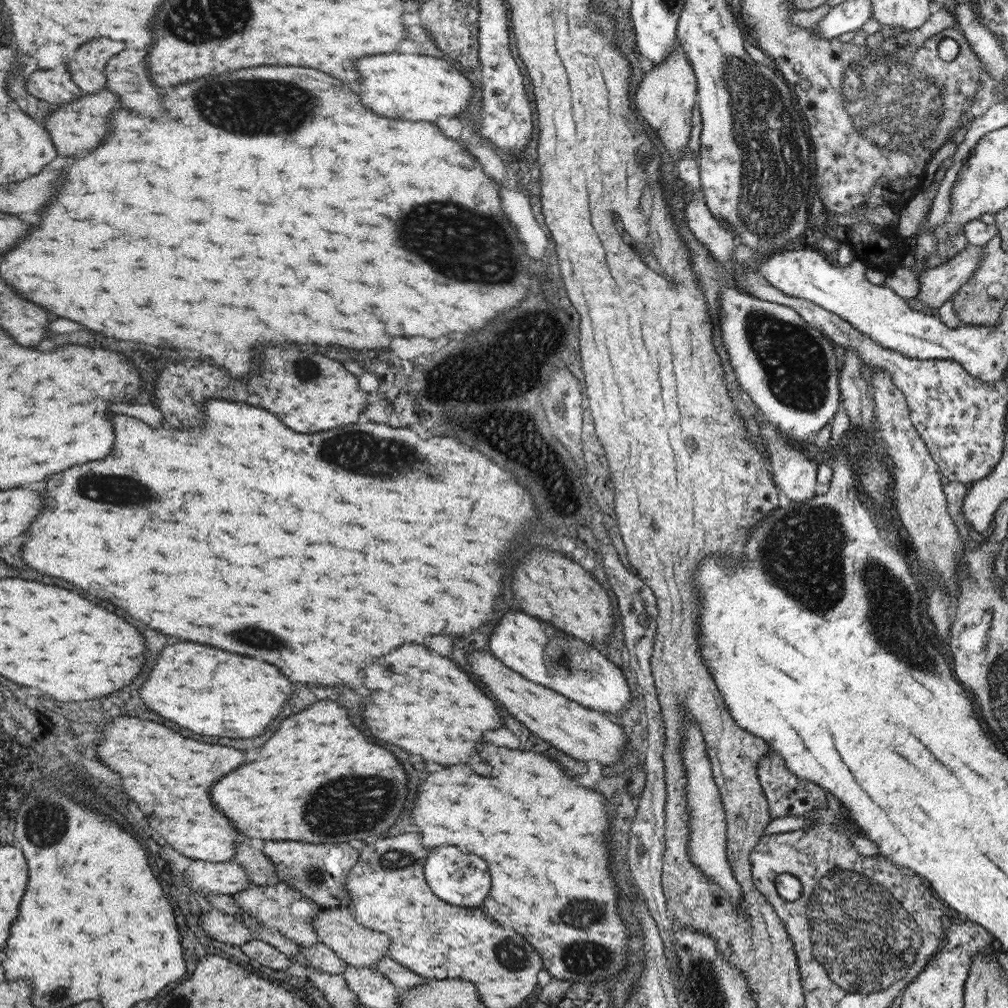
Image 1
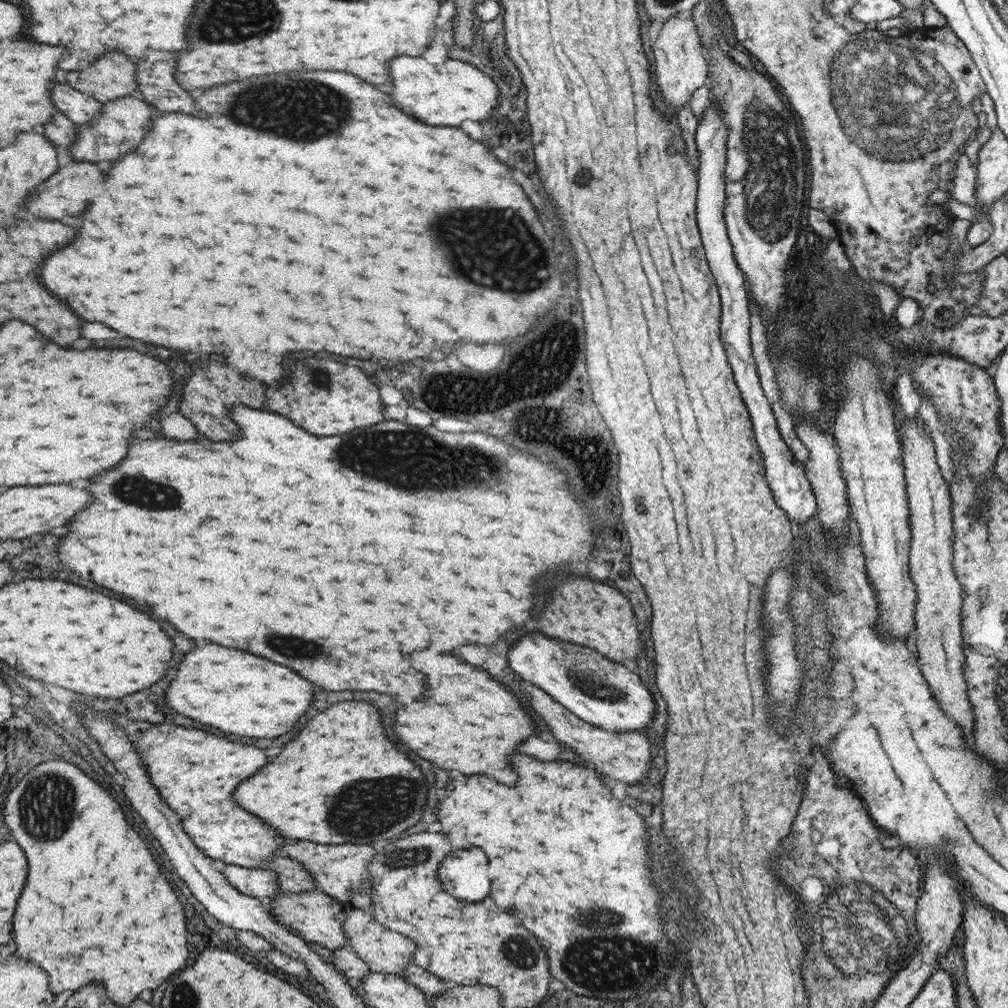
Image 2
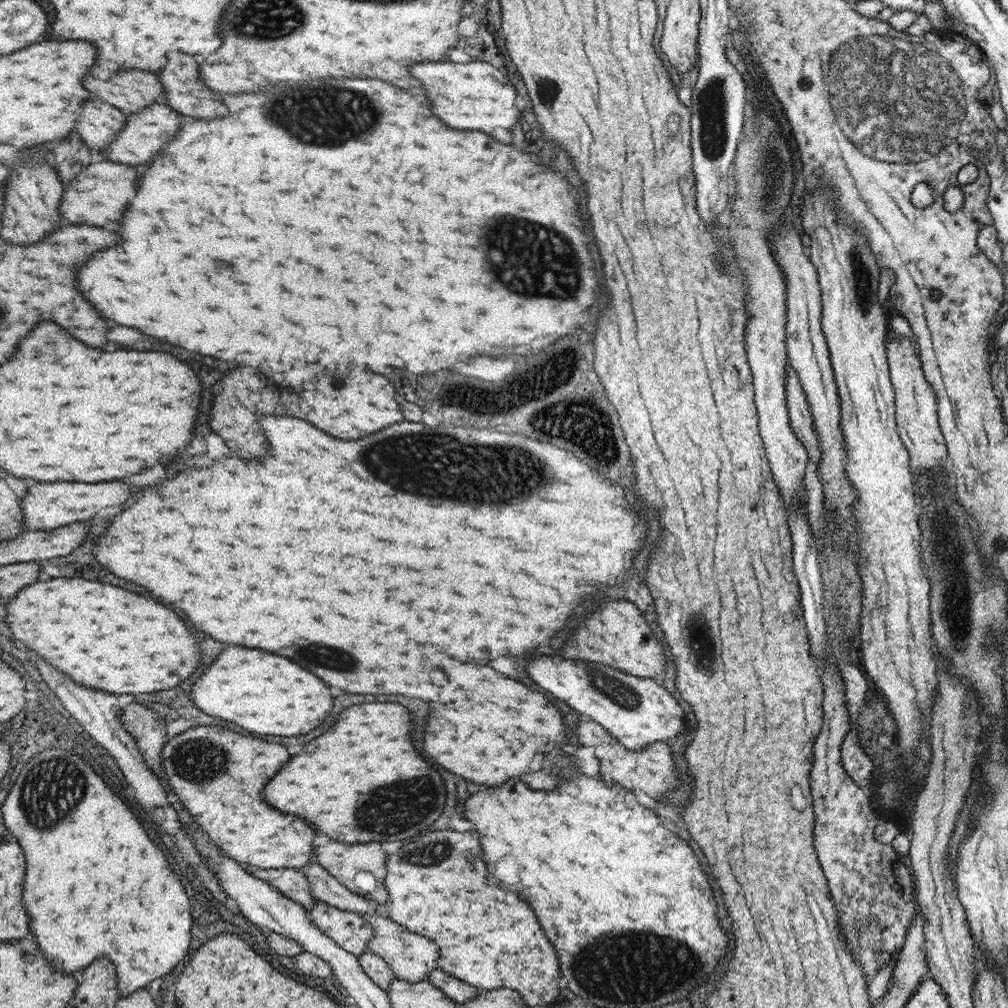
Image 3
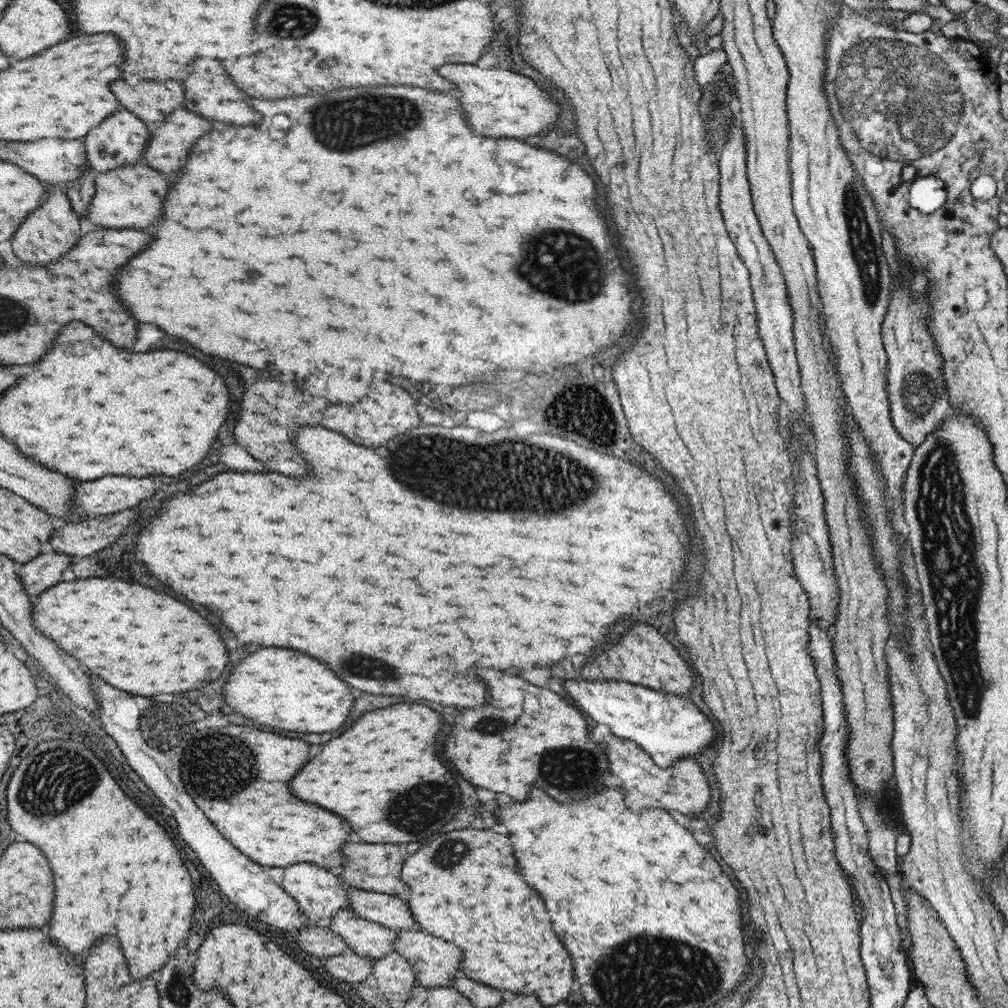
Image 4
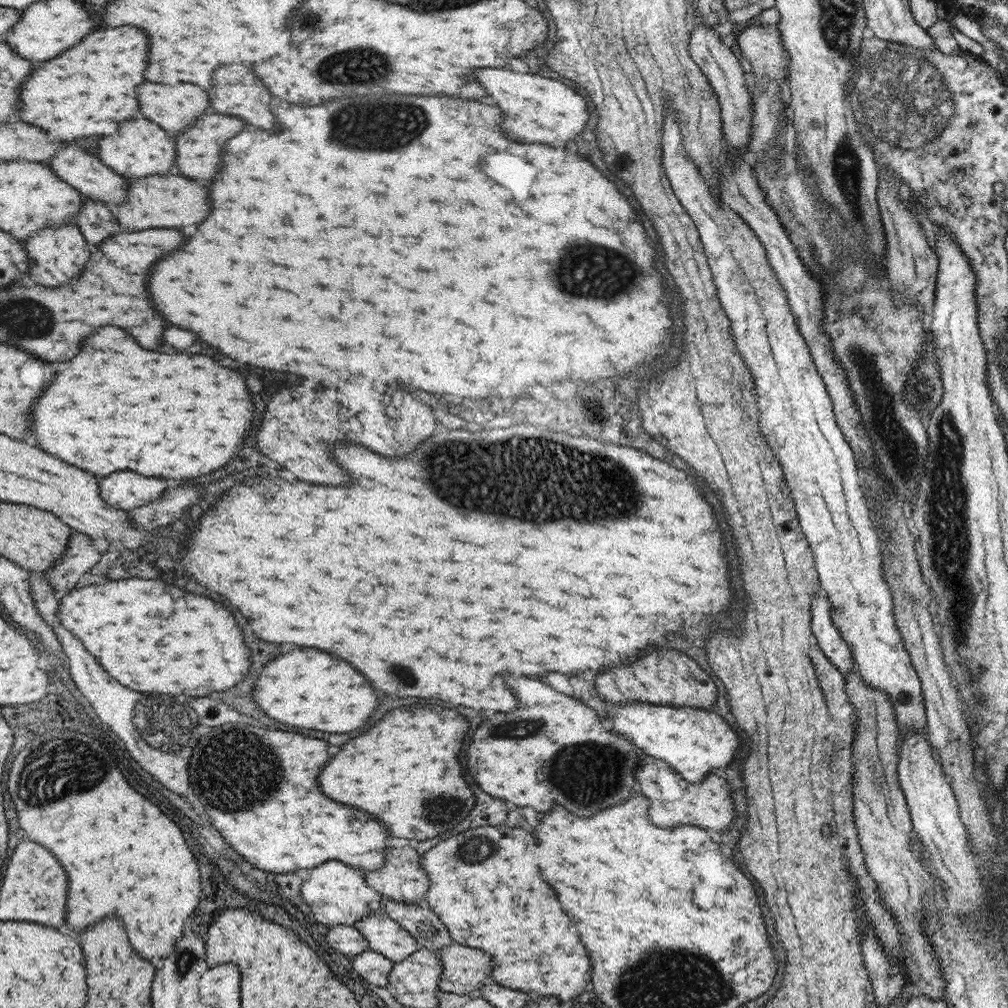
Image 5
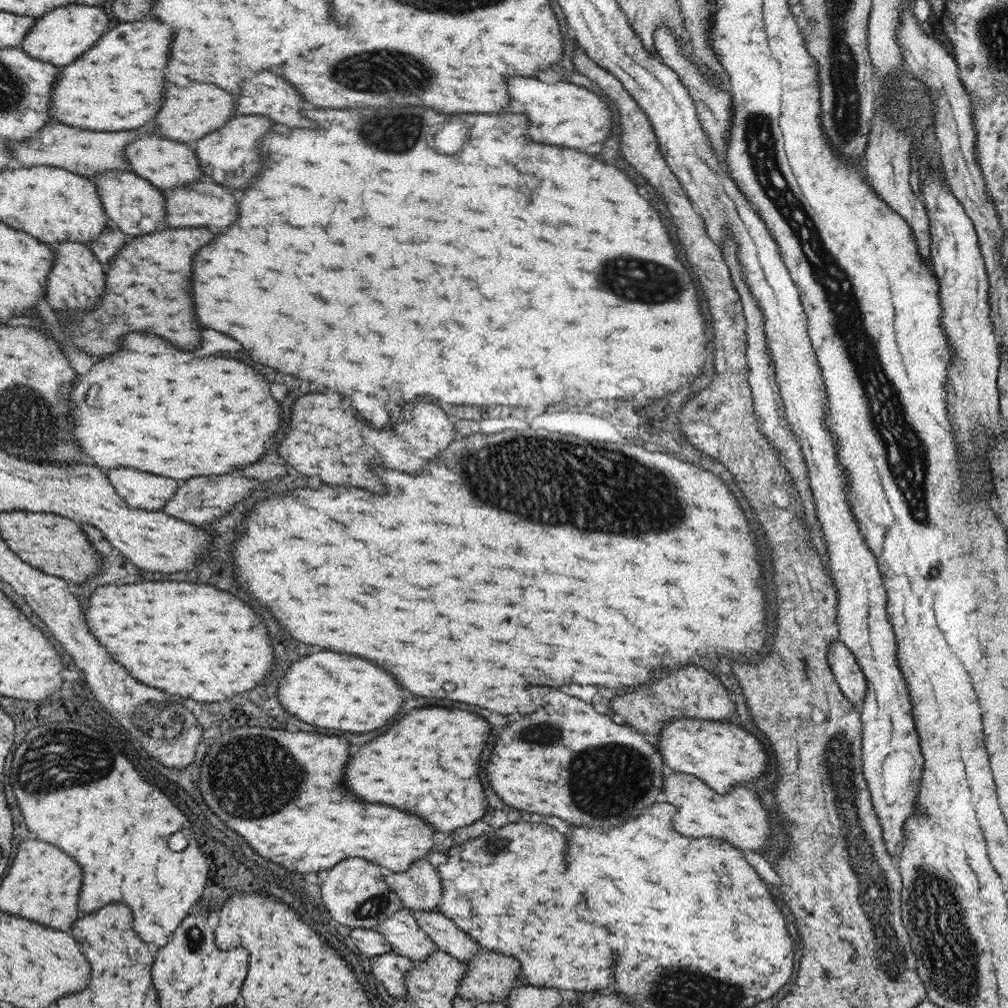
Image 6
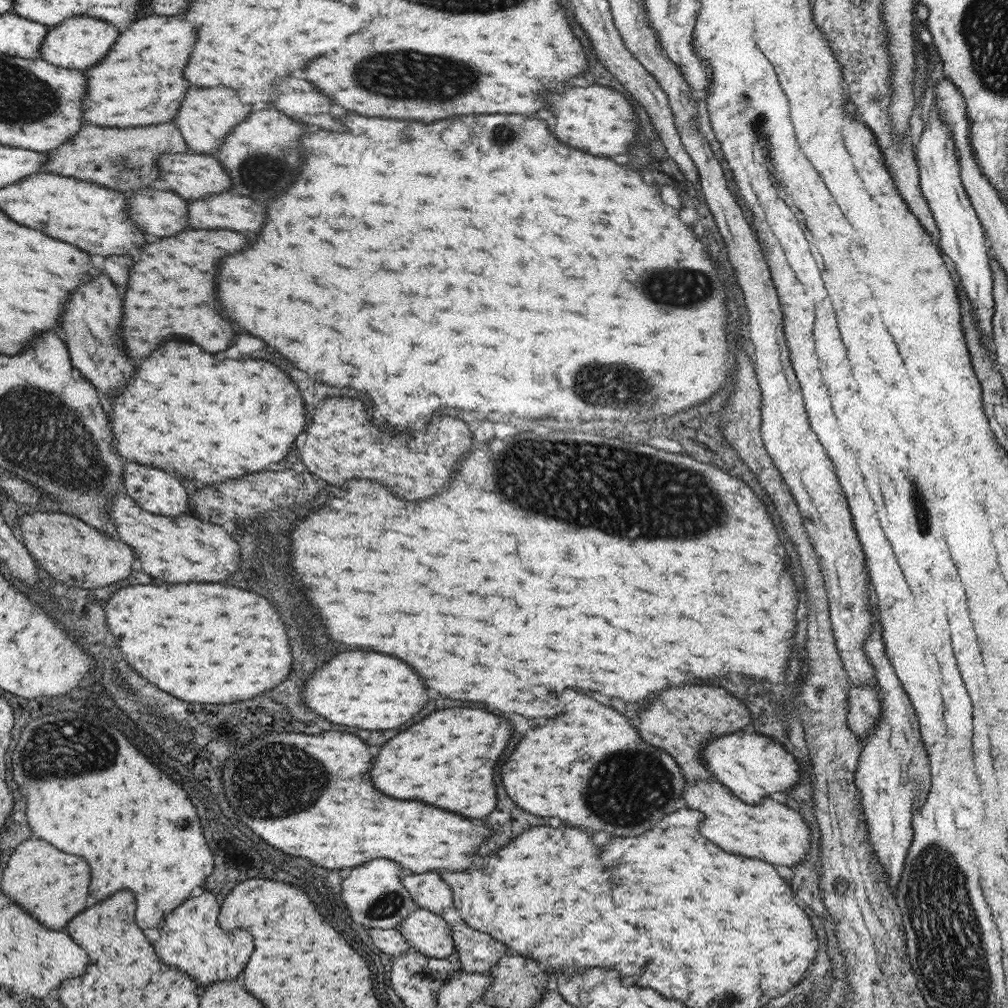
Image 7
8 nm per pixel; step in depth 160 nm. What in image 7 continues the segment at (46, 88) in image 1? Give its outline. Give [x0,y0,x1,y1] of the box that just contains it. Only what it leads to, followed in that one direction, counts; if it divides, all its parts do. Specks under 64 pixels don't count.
[157,152,232,201]

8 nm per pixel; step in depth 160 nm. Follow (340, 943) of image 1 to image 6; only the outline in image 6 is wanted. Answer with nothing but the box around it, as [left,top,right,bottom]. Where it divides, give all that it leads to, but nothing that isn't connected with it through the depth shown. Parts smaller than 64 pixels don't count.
[457,950,521,1003]

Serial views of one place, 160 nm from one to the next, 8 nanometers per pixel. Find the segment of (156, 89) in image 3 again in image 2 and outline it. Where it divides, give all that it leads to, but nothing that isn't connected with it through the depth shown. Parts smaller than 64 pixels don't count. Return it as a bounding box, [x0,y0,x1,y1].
[67,52,139,104]

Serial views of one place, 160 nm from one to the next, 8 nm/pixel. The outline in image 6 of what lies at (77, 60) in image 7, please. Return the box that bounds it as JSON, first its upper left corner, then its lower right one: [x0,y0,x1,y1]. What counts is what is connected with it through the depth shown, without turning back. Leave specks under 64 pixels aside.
[20,4,110,66]

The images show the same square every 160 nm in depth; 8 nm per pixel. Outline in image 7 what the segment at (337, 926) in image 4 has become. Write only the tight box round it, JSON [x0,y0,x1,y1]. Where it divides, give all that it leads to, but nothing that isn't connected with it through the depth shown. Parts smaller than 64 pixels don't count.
[396,907,456,958]

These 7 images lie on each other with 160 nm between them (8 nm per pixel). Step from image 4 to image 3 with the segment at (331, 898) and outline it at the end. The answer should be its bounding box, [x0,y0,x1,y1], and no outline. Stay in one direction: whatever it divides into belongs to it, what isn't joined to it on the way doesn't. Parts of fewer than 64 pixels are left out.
[252,869,317,909]

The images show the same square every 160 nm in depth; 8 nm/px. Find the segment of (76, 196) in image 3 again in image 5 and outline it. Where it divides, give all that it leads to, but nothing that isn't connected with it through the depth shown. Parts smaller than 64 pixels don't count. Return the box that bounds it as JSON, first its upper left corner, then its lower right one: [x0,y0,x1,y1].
[110,174,210,231]

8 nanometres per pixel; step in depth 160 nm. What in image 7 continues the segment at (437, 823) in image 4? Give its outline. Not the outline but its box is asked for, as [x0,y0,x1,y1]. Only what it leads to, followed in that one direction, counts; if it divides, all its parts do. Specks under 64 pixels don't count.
[374,708,512,818]

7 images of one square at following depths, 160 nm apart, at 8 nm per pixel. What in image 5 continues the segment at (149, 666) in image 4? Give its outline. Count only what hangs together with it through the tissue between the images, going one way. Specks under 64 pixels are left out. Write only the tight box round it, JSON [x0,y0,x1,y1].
[58,578,252,696]

